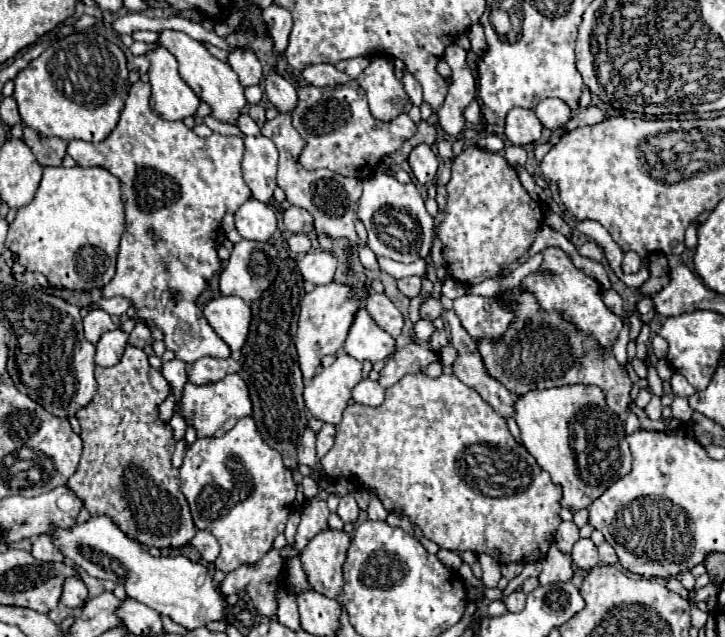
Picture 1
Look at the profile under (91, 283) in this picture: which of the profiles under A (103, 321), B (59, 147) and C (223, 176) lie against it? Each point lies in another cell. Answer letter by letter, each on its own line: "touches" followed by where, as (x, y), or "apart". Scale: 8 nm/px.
A: apart
B: touches (52, 166)
C: touches (123, 208)

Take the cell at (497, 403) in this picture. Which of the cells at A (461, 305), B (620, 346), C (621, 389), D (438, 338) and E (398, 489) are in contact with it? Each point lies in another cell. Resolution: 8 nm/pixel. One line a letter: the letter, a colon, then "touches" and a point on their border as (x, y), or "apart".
A: touches (463, 326)
B: apart
C: touches (490, 374)
D: touches (448, 335)
E: touches (479, 395)

